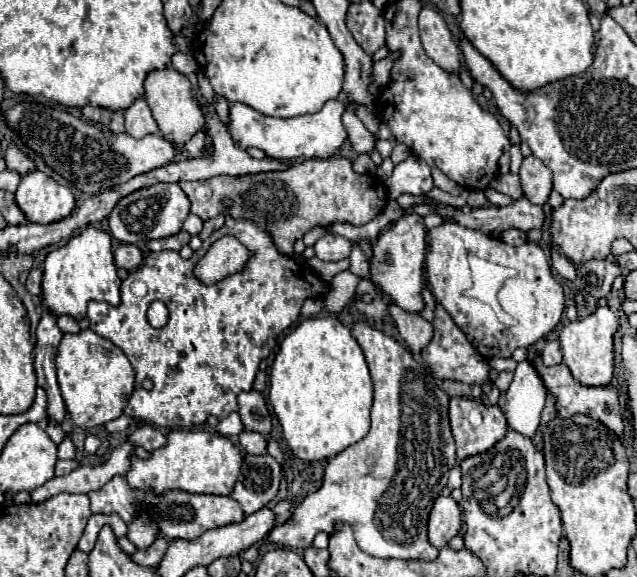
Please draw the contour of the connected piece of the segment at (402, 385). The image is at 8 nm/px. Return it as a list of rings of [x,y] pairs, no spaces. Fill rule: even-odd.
[[[362,320],[354,324],[352,336],[358,340],[374,380],[370,432],[328,460],[320,490],[308,494],[284,524],[270,530],[266,540],[304,550],[318,532],[332,534],[336,522],[348,522],[360,550],[370,556],[436,560],[438,548],[428,542],[426,526],[432,502],[446,486],[450,466],[456,466],[456,446],[448,422],[450,398],[436,384],[432,372],[396,338]]]

